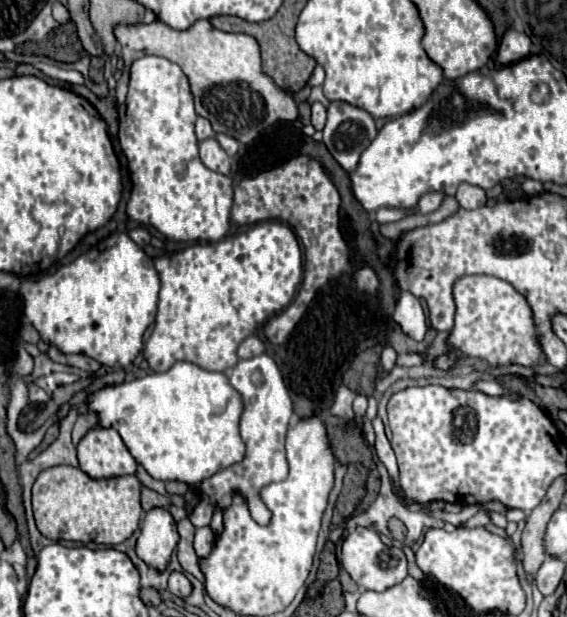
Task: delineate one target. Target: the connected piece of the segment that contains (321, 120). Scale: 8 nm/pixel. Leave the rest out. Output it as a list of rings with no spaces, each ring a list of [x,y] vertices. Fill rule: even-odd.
[[[315,101],[315,103],[311,105],[311,123],[313,123],[315,129],[323,129],[323,125],[325,125],[325,115],[327,115],[327,109],[325,109],[319,101]]]

